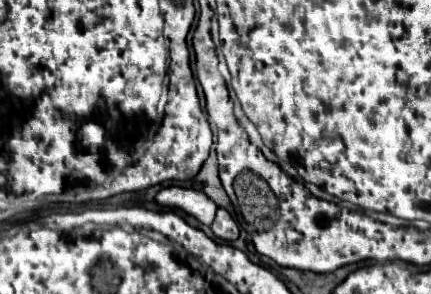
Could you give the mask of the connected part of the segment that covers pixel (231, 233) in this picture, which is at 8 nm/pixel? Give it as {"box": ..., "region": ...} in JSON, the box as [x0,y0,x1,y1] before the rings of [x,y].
{"box":[210,209,238,241],"region":[[[226,209],[216,211],[216,219],[210,227],[212,227],[212,233],[222,241],[238,239],[238,225],[234,223],[234,219],[230,217],[230,213]]]}

